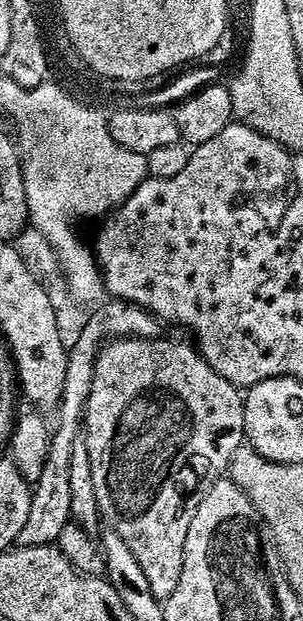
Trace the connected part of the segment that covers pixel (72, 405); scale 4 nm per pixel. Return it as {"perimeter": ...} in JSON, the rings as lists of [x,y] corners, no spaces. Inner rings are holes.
{"perimeter":[[[118,298],[112,302],[102,303],[87,322],[77,340],[77,344],[68,351],[67,378],[61,404],[57,409],[57,428],[53,430],[50,452],[47,454],[41,480],[35,484],[32,493],[29,518],[21,530],[17,544],[25,547],[41,547],[58,543],[61,532],[72,521],[72,460],[73,447],[83,434],[83,421],[86,419],[88,398],[92,392],[92,380],[95,375],[95,364],[99,351],[109,339],[120,338],[159,338],[163,329],[162,323],[155,315],[148,313],[129,302]]]}

